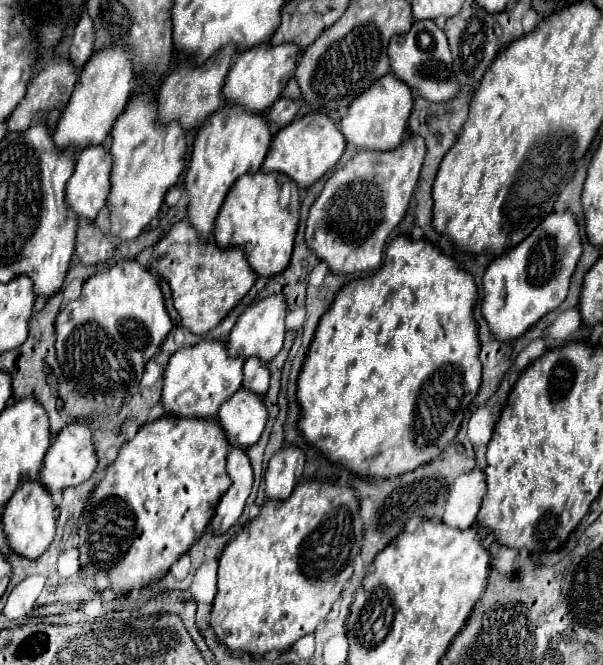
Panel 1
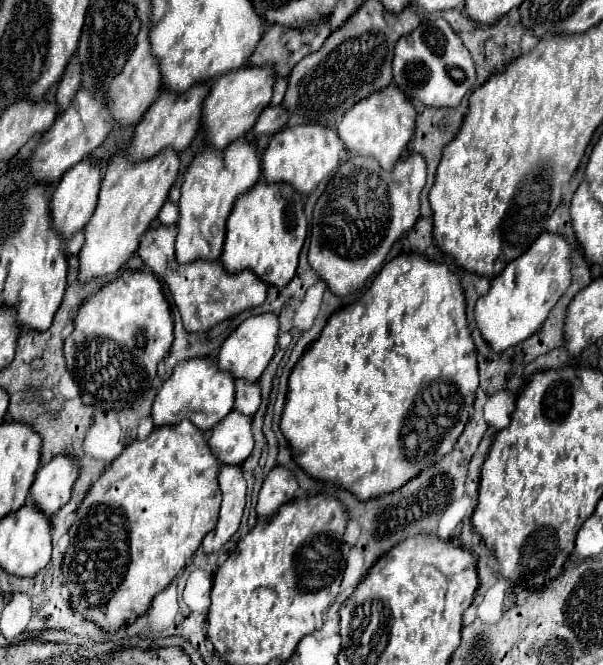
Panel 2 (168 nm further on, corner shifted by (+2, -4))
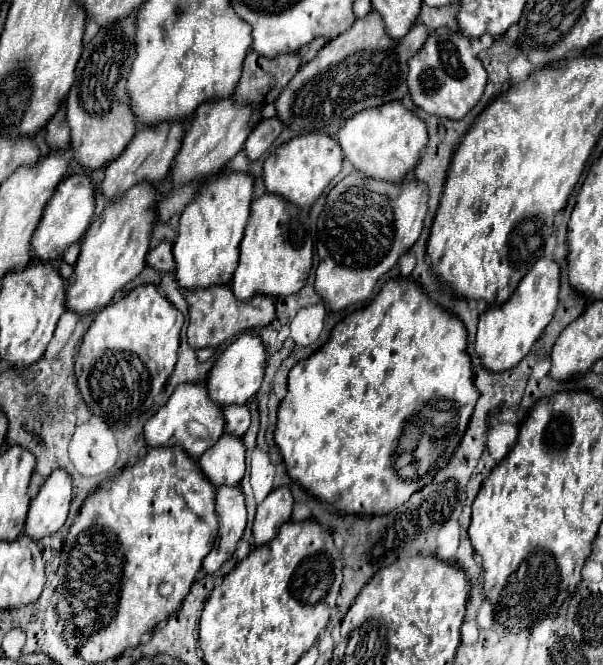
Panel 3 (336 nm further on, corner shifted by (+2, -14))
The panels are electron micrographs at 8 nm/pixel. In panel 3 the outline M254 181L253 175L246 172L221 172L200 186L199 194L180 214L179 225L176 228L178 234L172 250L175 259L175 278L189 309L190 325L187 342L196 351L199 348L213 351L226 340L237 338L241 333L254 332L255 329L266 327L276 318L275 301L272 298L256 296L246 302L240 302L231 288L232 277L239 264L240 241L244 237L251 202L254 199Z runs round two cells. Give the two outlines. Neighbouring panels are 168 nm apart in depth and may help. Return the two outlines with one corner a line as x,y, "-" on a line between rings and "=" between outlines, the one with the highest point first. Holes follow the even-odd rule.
221,172
203,183
196,198
181,212
172,252
176,282
182,291
231,285
239,264
240,241
244,237
254,199
254,181
253,175
246,172
=
227,284
199,290
184,290
183,295
190,316
187,342
196,351
199,348
213,351
226,340
237,338
241,333
254,332
255,329
266,327
276,318
275,301
272,298
256,296
246,302
240,302
233,294
231,285

